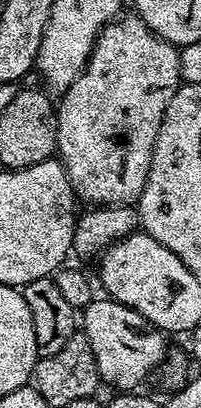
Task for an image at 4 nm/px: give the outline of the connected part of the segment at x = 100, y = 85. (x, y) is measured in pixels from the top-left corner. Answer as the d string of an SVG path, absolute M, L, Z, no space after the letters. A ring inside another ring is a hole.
M139 16L124 17L117 17L102 28L84 70L63 91L64 99L56 106L58 161L66 168L77 199L92 206L126 206L139 199L150 172L162 116L182 85L179 49L159 38Z

